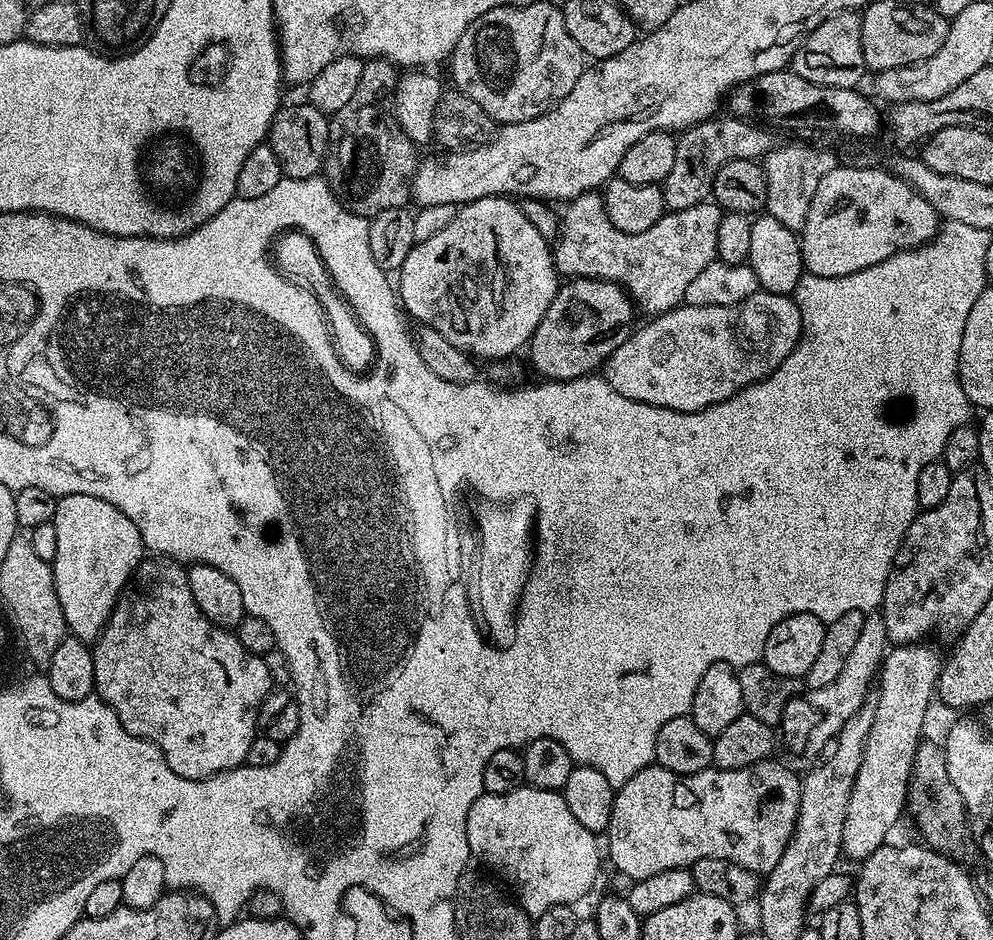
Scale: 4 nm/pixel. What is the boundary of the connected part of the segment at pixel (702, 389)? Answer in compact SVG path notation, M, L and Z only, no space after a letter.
M757 290L750 298L746 298L737 304L730 306L694 306L684 304L678 308L672 308L668 312L662 312L651 317L649 324L644 324L636 333L625 335L624 340L618 347L608 355L602 365L602 375L622 398L634 398L634 402L653 404L659 408L669 408L679 412L701 412L703 408L714 406L718 402L728 400L736 392L741 392L747 384L753 384L759 380L766 379L769 374L777 368L794 350L794 346L800 340L800 307L797 306L792 296L779 296L773 292Z

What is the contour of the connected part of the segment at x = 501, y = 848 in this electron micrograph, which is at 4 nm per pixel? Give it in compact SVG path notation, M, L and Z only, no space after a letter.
M527 786L514 790L510 794L490 794L485 792L479 796L474 802L474 806L470 806L470 814L466 818L466 842L468 843L468 851L473 857L476 856L484 864L489 864L498 875L504 880L512 883L512 888L517 892L518 903L529 916L535 918L546 914L546 910L550 910L550 906L558 906L559 904L575 905L576 900L580 900L592 888L592 883L596 880L596 875L600 872L600 856L602 860L602 848L596 845L598 840L597 833L586 830L582 826L582 822L578 822L578 818L574 818L574 814L570 814L570 806L566 806L563 795L560 792L551 792L550 790L542 790L541 788L529 788Z

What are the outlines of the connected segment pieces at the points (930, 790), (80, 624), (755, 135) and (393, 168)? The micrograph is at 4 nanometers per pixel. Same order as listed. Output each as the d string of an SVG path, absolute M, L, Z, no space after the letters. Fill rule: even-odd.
M921 743L916 751L914 764L912 766L912 784L920 787L920 793L913 795L910 800L910 808L916 811L916 818L921 832L931 847L937 852L947 853L948 840L952 843L951 855L956 858L964 858L968 852L968 844L964 841L964 835L968 832L970 817L968 807L962 802L962 794L954 790L950 778L946 774L946 762L944 761L944 750L939 743Z
M94 494L59 497L52 525L58 534L58 551L50 563L64 621L71 635L94 642L106 626L116 599L129 587L136 568L145 559L140 531L118 506L110 506Z
M731 114L717 115L701 124L694 124L677 139L674 150L674 166L663 182L664 206L669 212L686 210L690 206L705 203L712 195L714 178L722 166L731 160L759 161L774 147L769 129L757 126L744 118ZM760 127L760 128L755 128ZM684 136L684 137L683 137Z
M369 59L350 102L346 102L346 106L342 106L342 110L335 112L328 121L328 153L322 169L323 178L350 212L365 218L377 216L382 210L405 207L410 200L410 185L418 167L417 145L396 121L394 97L397 79L397 65L389 60Z

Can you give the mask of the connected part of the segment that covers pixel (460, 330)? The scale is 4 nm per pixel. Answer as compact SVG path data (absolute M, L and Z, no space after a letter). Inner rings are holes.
M487 196L486 198L472 200L471 203L459 207L454 218L443 230L434 234L434 238L426 238L417 242L410 250L410 254L406 254L406 262L402 262L402 266L398 269L398 277L400 276L400 284L398 280L399 303L409 317L412 315L416 322L428 324L434 330L438 330L438 334L442 334L442 338L454 342L454 346L458 346L473 358L485 356L486 359L492 360L491 362L496 362L501 358L511 357L519 349L521 351L532 339L532 334L537 329L538 322L542 320L542 315L546 314L546 309L550 306L550 302L553 301L554 294L557 293L559 288L560 275L556 271L551 249L549 241L542 238L541 232L527 221L526 216L522 214L519 205L513 199Z

